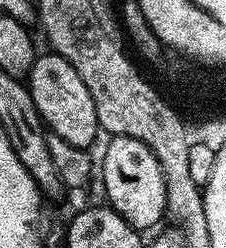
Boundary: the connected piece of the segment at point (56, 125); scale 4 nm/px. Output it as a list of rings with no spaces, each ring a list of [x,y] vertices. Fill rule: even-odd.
[[[56,54],[48,55],[38,55],[34,59],[27,77],[27,87],[41,116],[41,123],[52,135],[63,138],[63,142],[76,148],[92,149],[92,144],[99,137],[99,125],[91,90],[83,86],[83,78],[75,74],[75,66],[71,66],[71,62]]]

